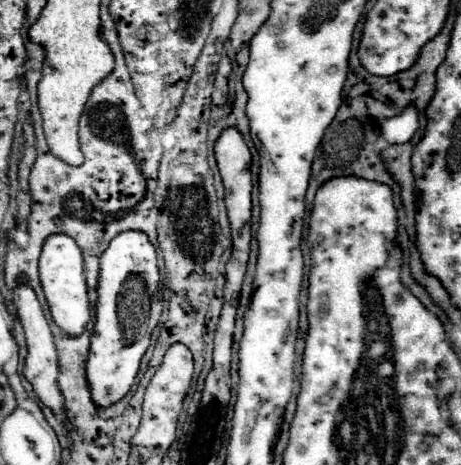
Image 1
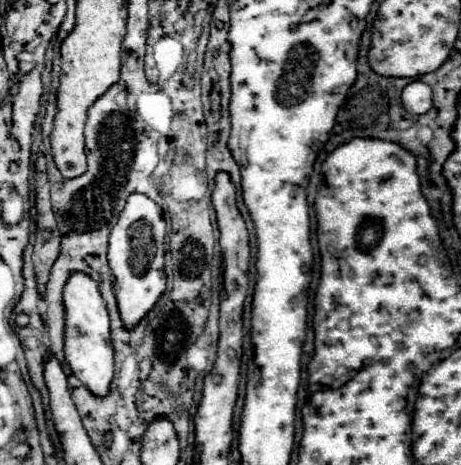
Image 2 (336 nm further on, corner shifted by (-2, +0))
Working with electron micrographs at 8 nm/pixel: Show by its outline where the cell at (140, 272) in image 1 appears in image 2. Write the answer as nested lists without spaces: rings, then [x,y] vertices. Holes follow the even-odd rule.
[[[131,193],[117,225],[109,235],[109,267],[115,277],[115,297],[125,327],[135,327],[165,291],[165,233],[167,225],[161,207],[143,193]]]

